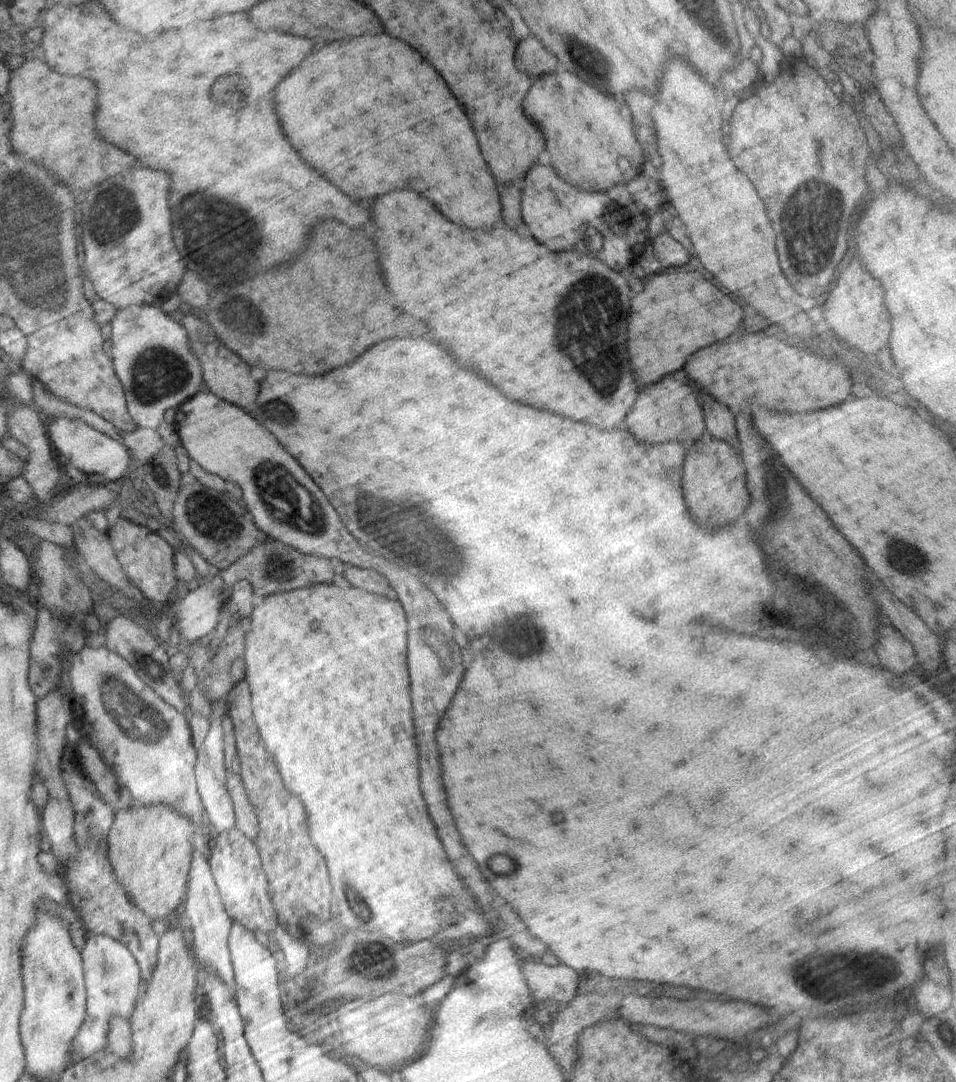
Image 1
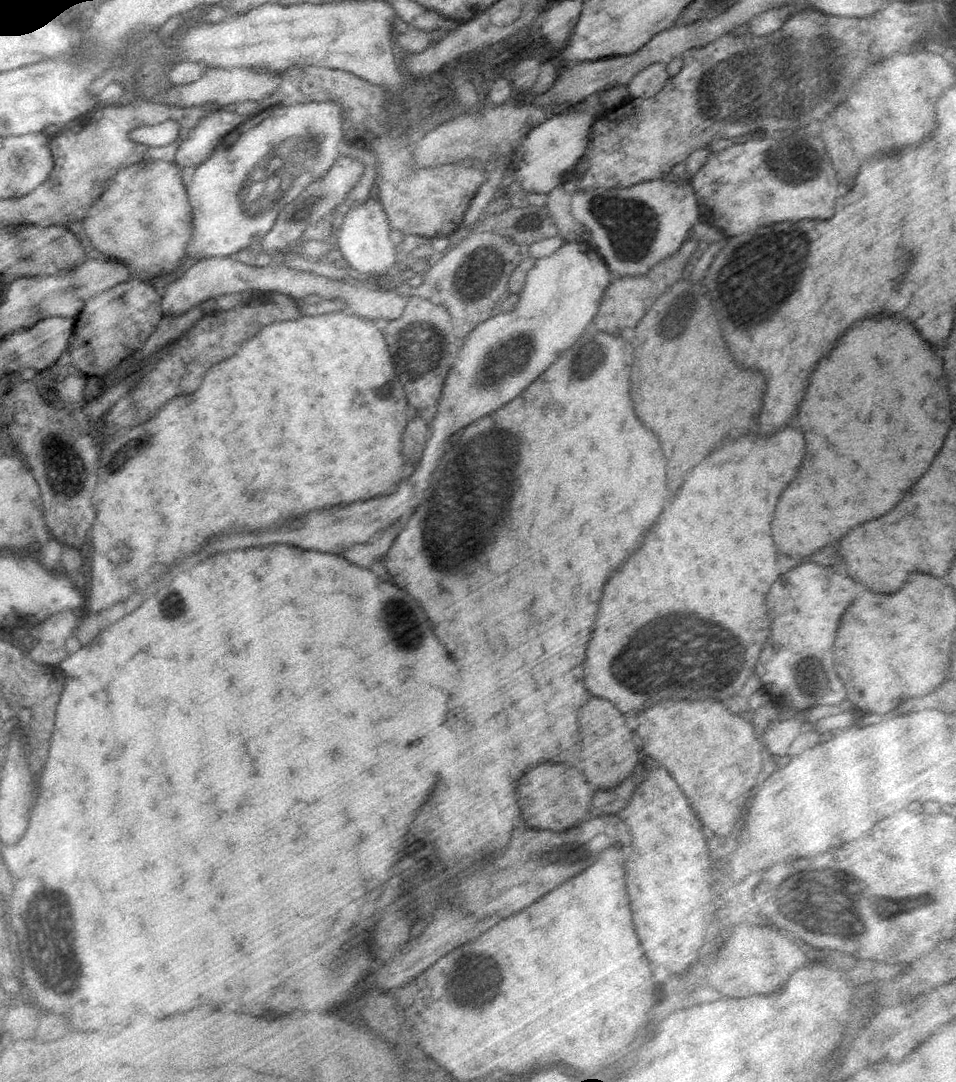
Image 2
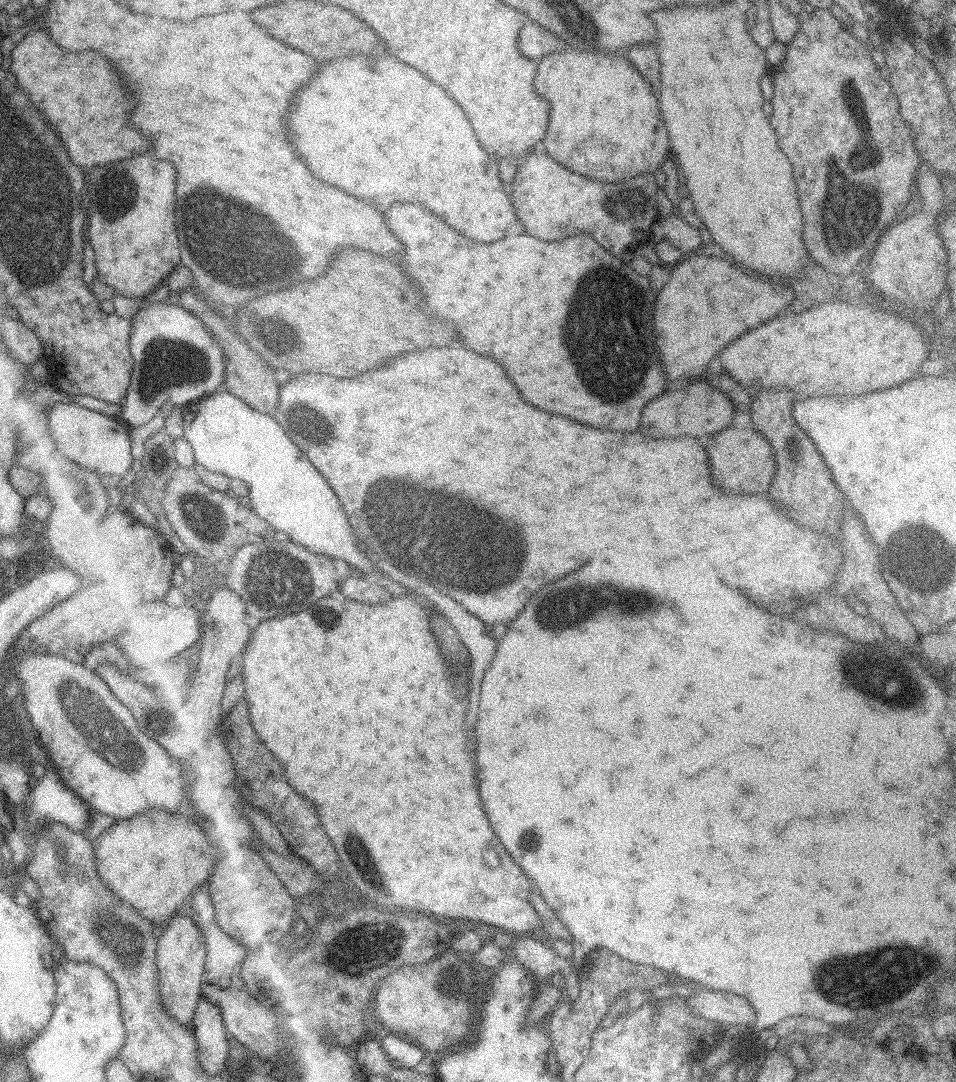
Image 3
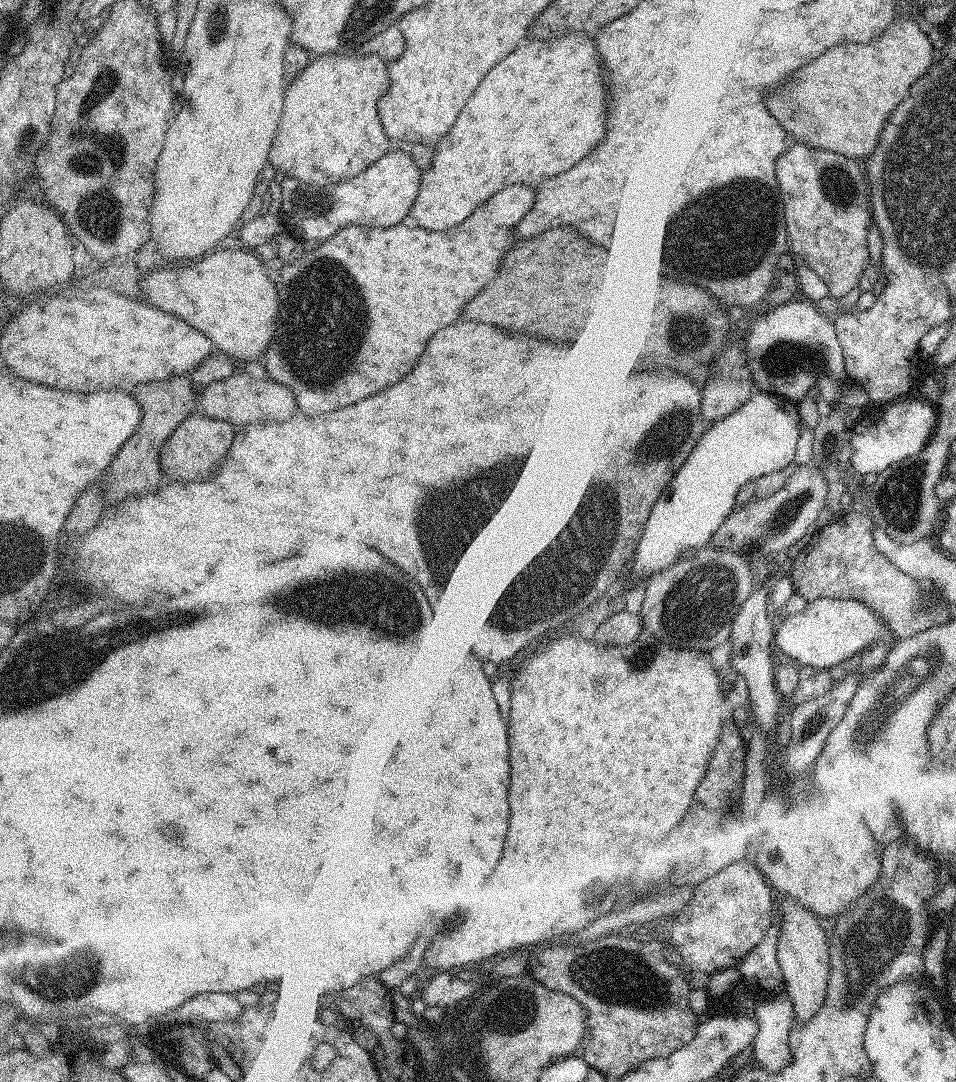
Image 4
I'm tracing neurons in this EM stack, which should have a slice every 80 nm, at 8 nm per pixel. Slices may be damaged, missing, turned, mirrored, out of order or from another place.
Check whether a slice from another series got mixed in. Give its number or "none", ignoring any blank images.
none

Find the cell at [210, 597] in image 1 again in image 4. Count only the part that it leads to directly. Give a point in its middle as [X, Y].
[829, 633]

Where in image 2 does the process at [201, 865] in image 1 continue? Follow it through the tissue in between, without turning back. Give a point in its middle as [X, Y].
[28, 301]

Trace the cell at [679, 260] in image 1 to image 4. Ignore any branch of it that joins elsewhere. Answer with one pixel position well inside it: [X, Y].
[265, 227]

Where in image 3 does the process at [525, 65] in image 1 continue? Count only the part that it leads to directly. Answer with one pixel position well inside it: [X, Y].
[534, 43]

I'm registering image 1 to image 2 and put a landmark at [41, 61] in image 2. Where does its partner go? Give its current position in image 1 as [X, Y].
[12, 943]

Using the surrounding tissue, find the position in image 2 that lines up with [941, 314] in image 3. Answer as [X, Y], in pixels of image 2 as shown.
[719, 997]

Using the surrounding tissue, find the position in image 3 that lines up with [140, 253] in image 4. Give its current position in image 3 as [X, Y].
[803, 256]

